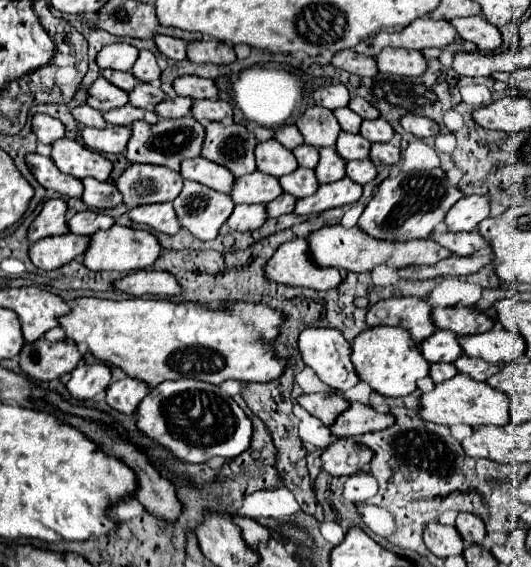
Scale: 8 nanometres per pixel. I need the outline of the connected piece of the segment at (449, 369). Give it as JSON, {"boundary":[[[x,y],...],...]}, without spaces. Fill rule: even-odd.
{"boundary":[[[437,362],[437,364],[431,364],[431,370],[429,370],[429,376],[433,378],[435,384],[443,382],[443,380],[449,380],[457,374],[457,368],[453,364],[445,364],[445,362]]]}

